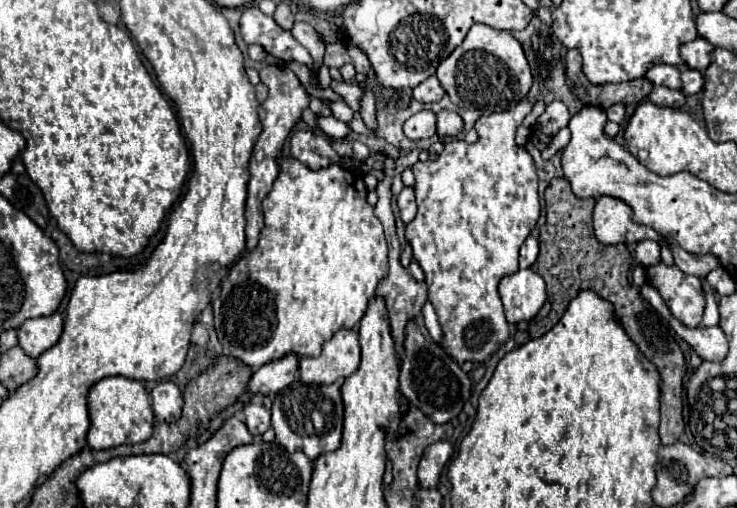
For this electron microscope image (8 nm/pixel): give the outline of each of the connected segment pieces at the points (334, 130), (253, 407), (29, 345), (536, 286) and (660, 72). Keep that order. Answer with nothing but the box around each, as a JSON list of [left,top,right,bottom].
[[318,117,348,139],[244,403,270,437],[18,313,64,357],[498,269,546,323],[644,63,682,89]]

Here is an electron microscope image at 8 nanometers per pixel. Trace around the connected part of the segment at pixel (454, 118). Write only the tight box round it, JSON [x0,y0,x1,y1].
[438,111,464,137]

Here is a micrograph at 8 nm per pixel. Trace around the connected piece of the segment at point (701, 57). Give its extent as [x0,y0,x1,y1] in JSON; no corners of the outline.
[680,37,714,71]

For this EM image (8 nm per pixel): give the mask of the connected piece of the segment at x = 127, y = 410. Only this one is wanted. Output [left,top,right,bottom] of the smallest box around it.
[88,377,154,451]

